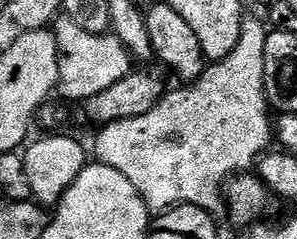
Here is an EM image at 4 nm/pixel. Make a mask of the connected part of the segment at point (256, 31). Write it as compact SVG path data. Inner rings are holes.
M246 16L242 23L242 31L240 33L239 41L237 41L236 47L230 51L220 61L212 62L208 64L201 73L200 77L196 80L181 85L179 89L166 92L165 96L161 98L159 104L153 107L151 110L144 112L143 115L135 116L133 119L123 119L117 121L110 121L109 124L102 126L97 132L98 135L93 143L93 149L91 145L91 151L96 155L94 157L98 164L102 164L109 167L115 167L120 174L127 176L127 179L131 181L131 185L139 191L139 195L144 199L144 203L151 211L163 211L176 204L189 204L195 205L200 209L212 214L214 218L221 219L226 216L228 212L228 206L225 203L224 197L224 184L230 176L238 172L244 172L248 170L254 162L258 160L258 157L268 150L269 141L273 139L273 119L271 114L268 97L265 95L265 68L263 67L264 52L266 51L266 39L269 34L267 28L263 25L262 21Z

